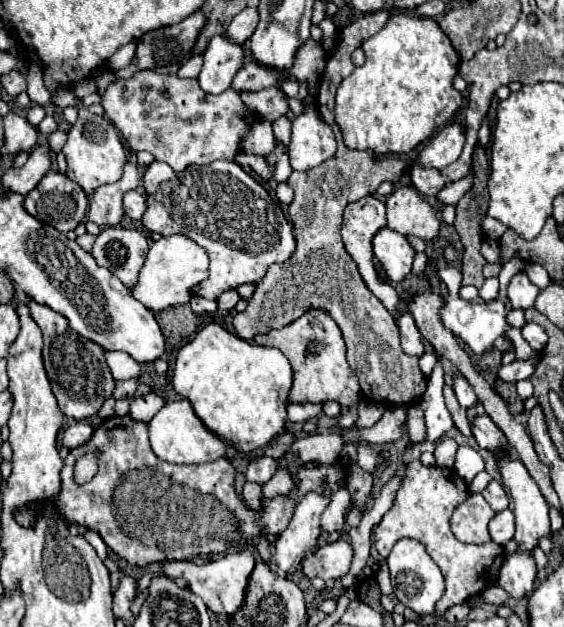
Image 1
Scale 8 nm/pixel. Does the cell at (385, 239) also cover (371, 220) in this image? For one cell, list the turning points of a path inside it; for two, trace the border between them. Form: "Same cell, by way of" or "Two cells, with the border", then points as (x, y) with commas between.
Two cells, with the border (376, 260), (376, 258), (374, 258), (373, 253), (373, 239), (381, 229), (384, 229), (387, 226)

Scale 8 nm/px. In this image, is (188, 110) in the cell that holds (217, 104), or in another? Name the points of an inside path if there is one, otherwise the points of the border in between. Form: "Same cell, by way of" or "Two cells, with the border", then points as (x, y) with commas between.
Same cell, by way of (203, 108)

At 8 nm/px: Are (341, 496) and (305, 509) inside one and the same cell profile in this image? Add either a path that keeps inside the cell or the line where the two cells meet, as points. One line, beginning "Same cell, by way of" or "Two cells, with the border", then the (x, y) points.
Two cells, with the border (322, 532), (321, 517), (322, 514), (325, 512), (326, 506), (329, 506), (329, 503), (331, 502), (332, 492)

